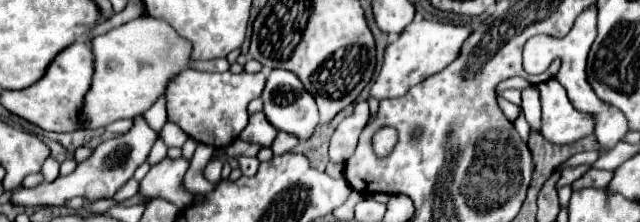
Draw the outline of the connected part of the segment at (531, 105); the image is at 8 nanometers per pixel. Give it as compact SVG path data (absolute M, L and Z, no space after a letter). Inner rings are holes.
M536 86L522 90L522 112L534 130L540 130L540 92Z

